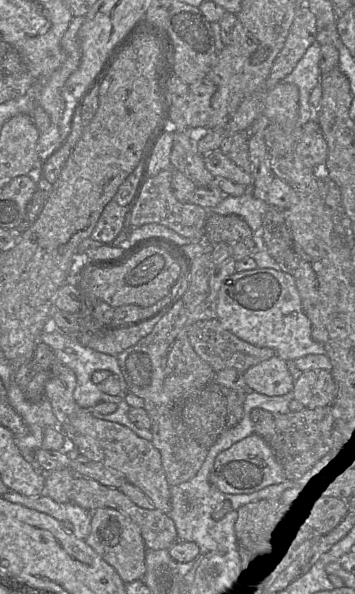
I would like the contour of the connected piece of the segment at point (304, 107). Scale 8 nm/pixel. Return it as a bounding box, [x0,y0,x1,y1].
[282,42,321,126]

